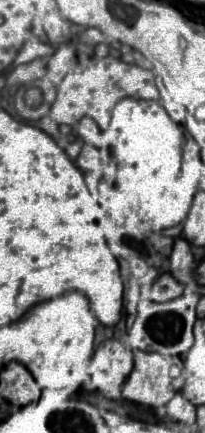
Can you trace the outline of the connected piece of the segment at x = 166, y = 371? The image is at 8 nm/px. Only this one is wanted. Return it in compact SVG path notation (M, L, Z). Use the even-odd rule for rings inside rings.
M138 352L134 360L134 370L122 388L122 396L126 400L152 408L168 404L168 400L176 394L174 378L170 376L170 368L174 364L176 358Z

